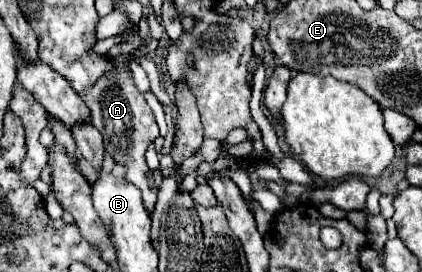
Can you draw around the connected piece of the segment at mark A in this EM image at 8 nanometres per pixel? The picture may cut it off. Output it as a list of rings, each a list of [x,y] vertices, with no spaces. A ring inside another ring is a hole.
[[[130,36],[126,44],[116,46],[114,50],[120,50],[120,54],[116,54],[116,52],[110,54],[110,60],[116,60],[116,70],[112,70],[106,76],[102,76],[92,88],[80,92],[80,98],[90,108],[92,126],[96,126],[96,130],[100,130],[100,134],[104,136],[104,148],[106,148],[106,152],[112,156],[112,160],[116,164],[122,164],[126,168],[124,182],[134,184],[142,192],[144,208],[148,210],[148,214],[152,214],[154,212],[154,206],[156,206],[156,184],[150,178],[150,172],[148,172],[150,168],[146,164],[144,154],[148,150],[148,144],[158,138],[158,124],[156,124],[154,114],[152,114],[150,106],[146,104],[142,92],[136,88],[134,78],[132,78],[132,72],[126,70],[128,54],[138,44],[140,44],[140,36]],[[120,142],[128,142],[128,146],[122,148]]]

